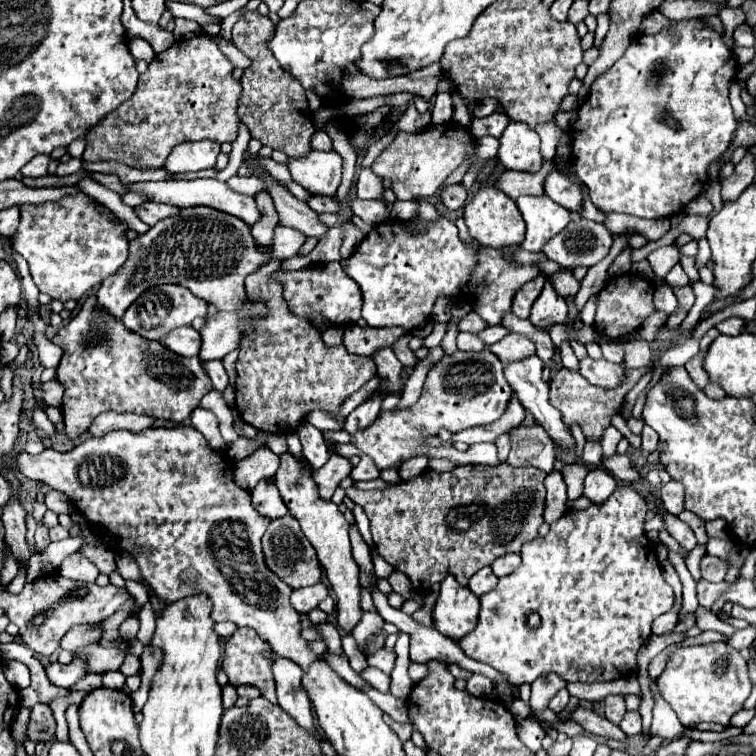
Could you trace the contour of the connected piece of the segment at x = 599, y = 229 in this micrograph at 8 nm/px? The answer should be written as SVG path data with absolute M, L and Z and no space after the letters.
M575 216L561 234L543 246L543 252L563 268L595 266L609 254L611 242L613 234L603 224Z

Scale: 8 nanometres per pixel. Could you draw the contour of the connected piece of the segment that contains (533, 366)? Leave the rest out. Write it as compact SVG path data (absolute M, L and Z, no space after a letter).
M533 354L533 356L523 358L521 362L517 362L517 364L513 364L513 366L507 366L507 368L505 368L505 378L507 378L509 386L517 392L521 404L535 416L537 424L541 424L541 426L547 430L547 434L549 434L557 444L561 444L563 448L569 448L569 450L571 450L571 454L559 454L557 458L563 460L563 462L567 462L567 464L573 464L573 462L577 462L577 454L575 454L575 450L573 450L573 448L575 448L575 440L573 440L573 436L569 434L569 430L565 428L565 424L561 422L561 414L549 404L549 386L541 380L541 370L543 370L543 362Z

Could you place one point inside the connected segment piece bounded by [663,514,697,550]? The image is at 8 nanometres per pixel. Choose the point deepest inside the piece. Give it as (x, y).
(679, 530)

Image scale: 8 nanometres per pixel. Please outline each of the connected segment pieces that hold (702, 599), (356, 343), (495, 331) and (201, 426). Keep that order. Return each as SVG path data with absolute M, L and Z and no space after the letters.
M697 580L697 598L699 598L699 606L705 606L705 608L711 608L713 602L723 594L723 590L731 588L735 582L707 582L707 580Z
M353 324L351 330L343 334L343 344L353 354L371 356L377 348L391 346L403 334L405 334L403 328L371 328L371 326L361 328Z
M497 324L497 326L493 326L493 328L485 328L485 330L479 332L477 336L479 336L487 346L491 346L491 344L499 342L505 334L507 334L507 330L505 330L501 324Z
M197 408L191 414L191 424L207 438L207 442L209 442L211 448L225 452L225 442L223 442L221 434L219 434L219 422L217 422L217 418L215 418L213 412Z

